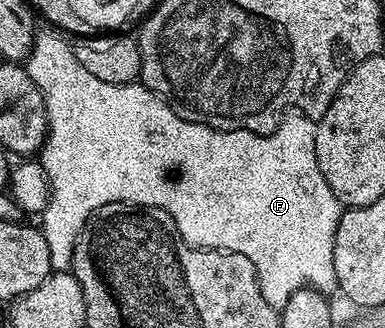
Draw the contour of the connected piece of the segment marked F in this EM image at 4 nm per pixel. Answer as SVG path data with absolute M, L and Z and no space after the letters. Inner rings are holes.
M47 28L35 35L32 40L32 50L26 59L26 69L30 80L38 84L38 88L44 97L44 107L48 117L48 138L44 141L44 147L40 149L38 161L48 177L48 203L42 215L42 229L46 248L50 248L50 264L53 271L64 272L69 269L72 249L76 243L76 237L82 232L84 225L90 220L90 216L98 208L115 202L129 202L135 206L157 206L166 211L174 220L178 228L181 240L187 246L198 246L206 250L229 250L238 252L254 264L258 272L258 284L262 288L262 296L271 306L283 308L294 296L294 292L311 288L321 292L335 291L336 273L334 272L334 236L338 228L338 220L342 213L340 201L330 192L330 184L326 184L326 176L322 176L322 168L318 168L318 160L314 152L314 140L316 139L316 122L299 112L289 113L281 117L280 125L270 134L255 134L249 130L216 130L205 122L191 122L180 114L177 114L159 94L148 89L143 84L127 82L126 84L106 84L98 80L98 76L86 72L82 64L78 64L78 56L73 43L63 33L55 29Z

